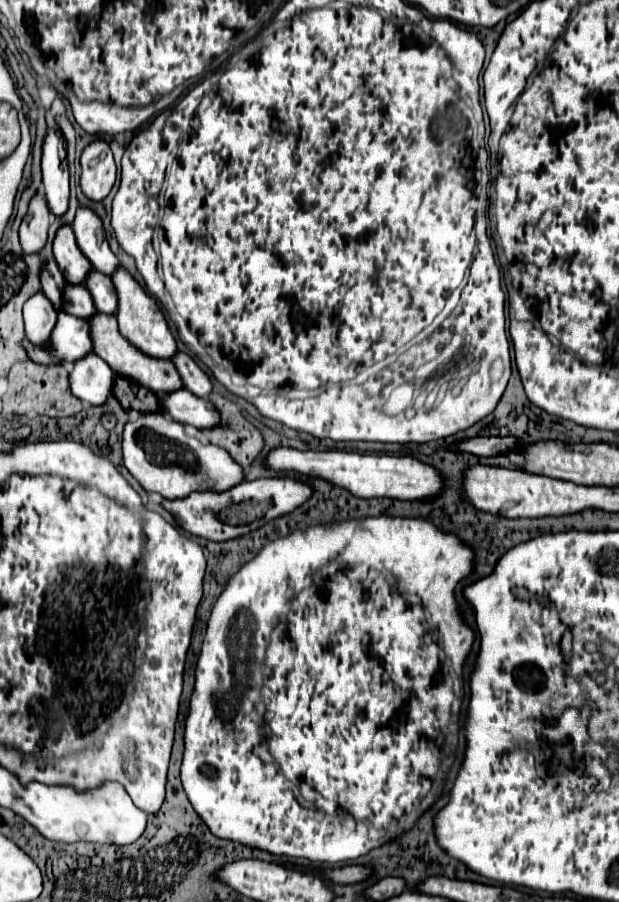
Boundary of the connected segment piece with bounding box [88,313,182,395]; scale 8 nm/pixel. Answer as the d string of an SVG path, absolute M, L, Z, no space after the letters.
M96 313L88 319L90 325L90 337L92 337L92 345L94 345L94 353L100 355L116 375L122 377L130 377L136 383L142 383L144 387L150 387L150 391L154 391L156 395L162 395L162 391L176 391L182 387L180 375L176 371L176 367L172 365L170 359L156 359L150 355L144 355L140 349L136 349L128 339L122 337L122 333L118 331L118 323L114 315L106 315L106 313Z

